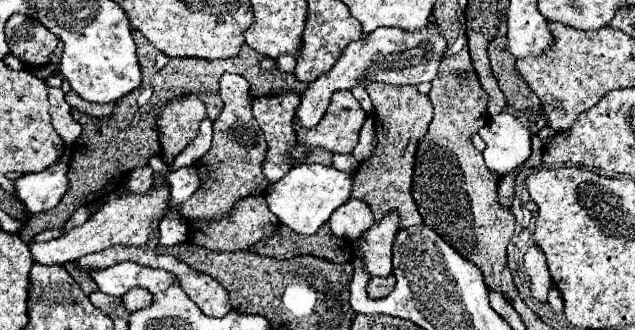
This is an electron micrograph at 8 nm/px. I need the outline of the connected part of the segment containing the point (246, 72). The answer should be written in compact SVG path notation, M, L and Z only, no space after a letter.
M134 30L134 42L138 48L142 84L136 90L122 96L114 104L112 116L96 118L96 116L88 116L84 112L72 112L72 114L76 114L74 120L78 120L82 124L82 134L76 140L74 150L72 150L72 162L70 162L70 170L68 170L70 188L68 188L66 196L62 196L62 200L56 208L30 218L30 222L20 232L24 242L30 242L32 236L42 230L62 228L80 206L112 196L118 190L118 186L124 184L126 172L146 166L152 156L160 156L160 142L158 142L160 132L158 132L158 124L156 124L156 120L158 120L156 110L162 104L168 104L174 98L182 98L184 94L186 96L194 94L206 104L206 114L214 122L222 112L218 84L220 84L220 76L224 72L234 72L234 74L244 76L250 82L250 92L254 98L284 94L288 90L302 96L308 88L304 82L296 80L294 74L280 72L278 68L270 68L270 70L262 68L264 56L254 52L250 46L240 48L238 56L234 56L234 58L212 62L212 60L176 60L170 56L164 56L162 52L152 48L152 44L148 44L148 40L144 40L144 36L140 36L140 32L136 32L136 30Z

